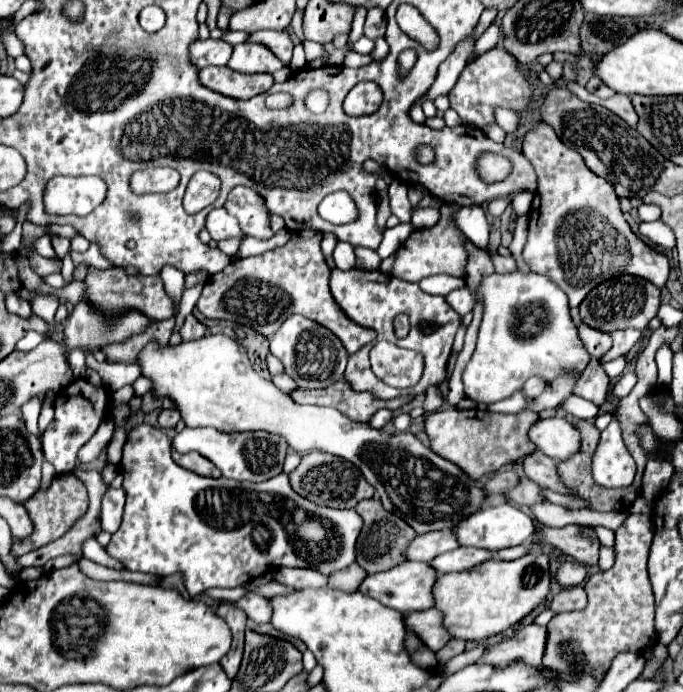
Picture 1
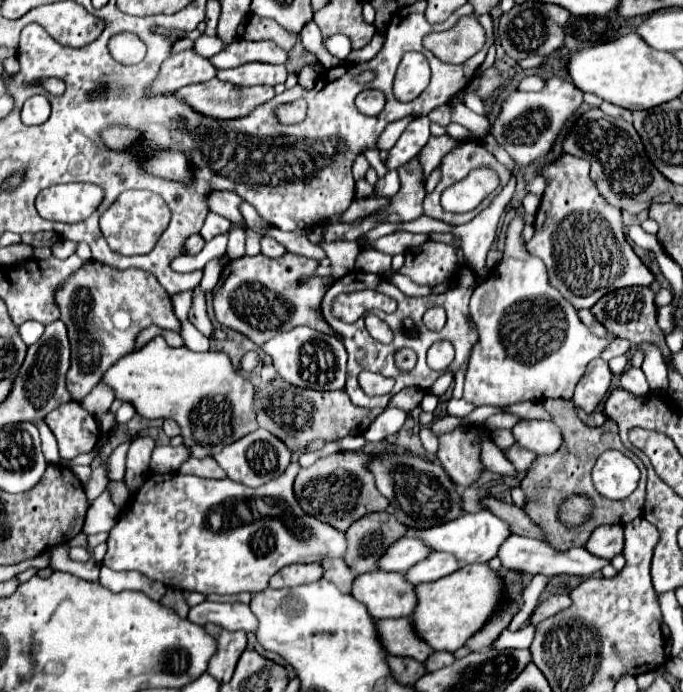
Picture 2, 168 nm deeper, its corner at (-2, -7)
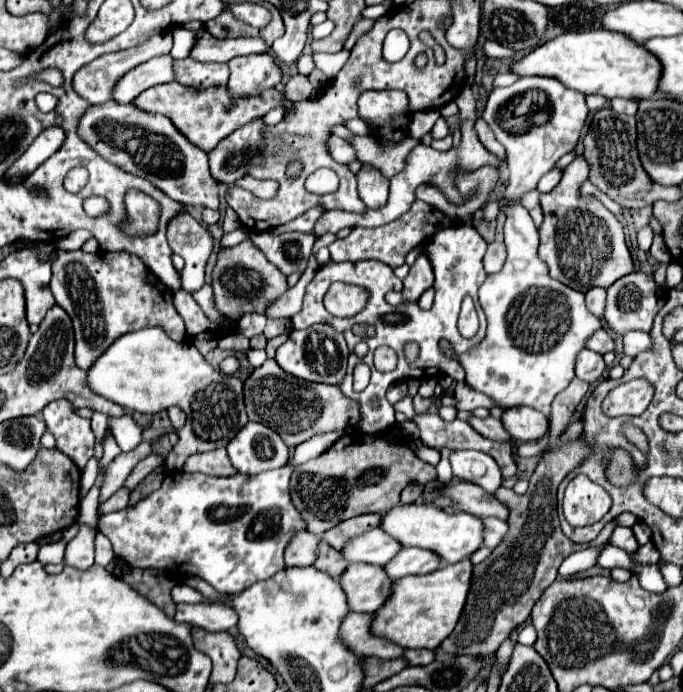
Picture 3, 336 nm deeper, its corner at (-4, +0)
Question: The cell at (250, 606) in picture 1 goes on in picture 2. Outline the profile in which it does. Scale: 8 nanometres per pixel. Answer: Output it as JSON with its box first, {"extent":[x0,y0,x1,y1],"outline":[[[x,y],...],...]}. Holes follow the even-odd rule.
{"extent":[187,601,255,631],"outline":[[[203,601],[189,609],[187,619],[195,625],[215,623],[227,631],[255,631],[255,615],[243,603],[209,603]]]}

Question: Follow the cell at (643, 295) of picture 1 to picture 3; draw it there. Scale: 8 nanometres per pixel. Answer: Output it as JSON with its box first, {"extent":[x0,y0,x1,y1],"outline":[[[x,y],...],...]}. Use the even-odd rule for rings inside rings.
{"extent":[605,272,665,334],"outline":[[[633,272],[629,276],[619,278],[609,290],[607,290],[607,306],[605,306],[605,320],[617,334],[625,334],[627,330],[643,330],[651,332],[655,314],[665,304],[665,296],[661,288],[657,288],[653,274]]]}

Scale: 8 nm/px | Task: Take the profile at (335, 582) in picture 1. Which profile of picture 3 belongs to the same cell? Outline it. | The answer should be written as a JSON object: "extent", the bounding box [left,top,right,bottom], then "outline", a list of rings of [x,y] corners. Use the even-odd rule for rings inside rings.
{"extent":[315,542,349,578],"outline":[[[321,542],[319,544],[319,558],[315,562],[315,568],[321,572],[327,572],[333,578],[339,578],[341,572],[345,572],[345,566],[349,566],[349,562],[345,560],[345,556],[341,556],[339,550],[331,548],[329,544]]]}

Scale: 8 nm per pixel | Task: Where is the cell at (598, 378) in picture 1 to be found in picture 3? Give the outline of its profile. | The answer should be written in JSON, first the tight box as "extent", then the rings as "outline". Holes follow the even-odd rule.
{"extent":[575,348,607,384],"outline":[[[583,348],[583,350],[579,352],[579,356],[577,356],[575,374],[577,374],[577,378],[581,378],[581,380],[585,380],[585,382],[595,384],[595,382],[603,376],[605,368],[607,368],[607,366],[605,366],[605,360],[603,360],[601,354]]]}

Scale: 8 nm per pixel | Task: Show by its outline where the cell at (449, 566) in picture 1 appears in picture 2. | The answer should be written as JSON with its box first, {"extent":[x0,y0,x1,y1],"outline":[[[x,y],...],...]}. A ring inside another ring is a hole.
{"extent":[405,551,459,585],"outline":[[[433,551],[423,561],[415,563],[411,569],[407,569],[405,579],[409,583],[419,585],[419,583],[427,583],[427,581],[437,581],[445,575],[451,575],[457,569],[459,569],[459,563],[455,563],[455,559],[451,559],[451,555]]]}

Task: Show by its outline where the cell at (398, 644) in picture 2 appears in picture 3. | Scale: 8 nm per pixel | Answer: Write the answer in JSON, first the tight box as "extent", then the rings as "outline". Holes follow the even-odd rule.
{"extent":[341,612,405,658],"outline":[[[349,612],[341,624],[341,638],[345,644],[359,656],[401,658],[405,648],[373,634],[373,618],[375,614]]]}

